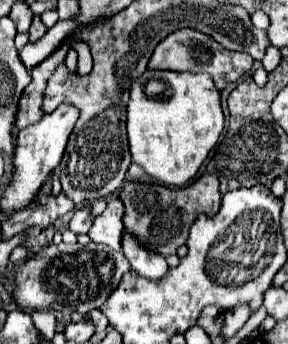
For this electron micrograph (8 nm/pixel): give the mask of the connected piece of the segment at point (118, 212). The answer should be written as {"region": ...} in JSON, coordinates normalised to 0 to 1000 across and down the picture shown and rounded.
{"region":[[[385,578],[372,608],[330,631],[323,660],[309,666],[309,689],[323,706],[358,706],[399,730],[420,724],[420,683],[434,672],[427,654],[434,596],[420,578]]]}

